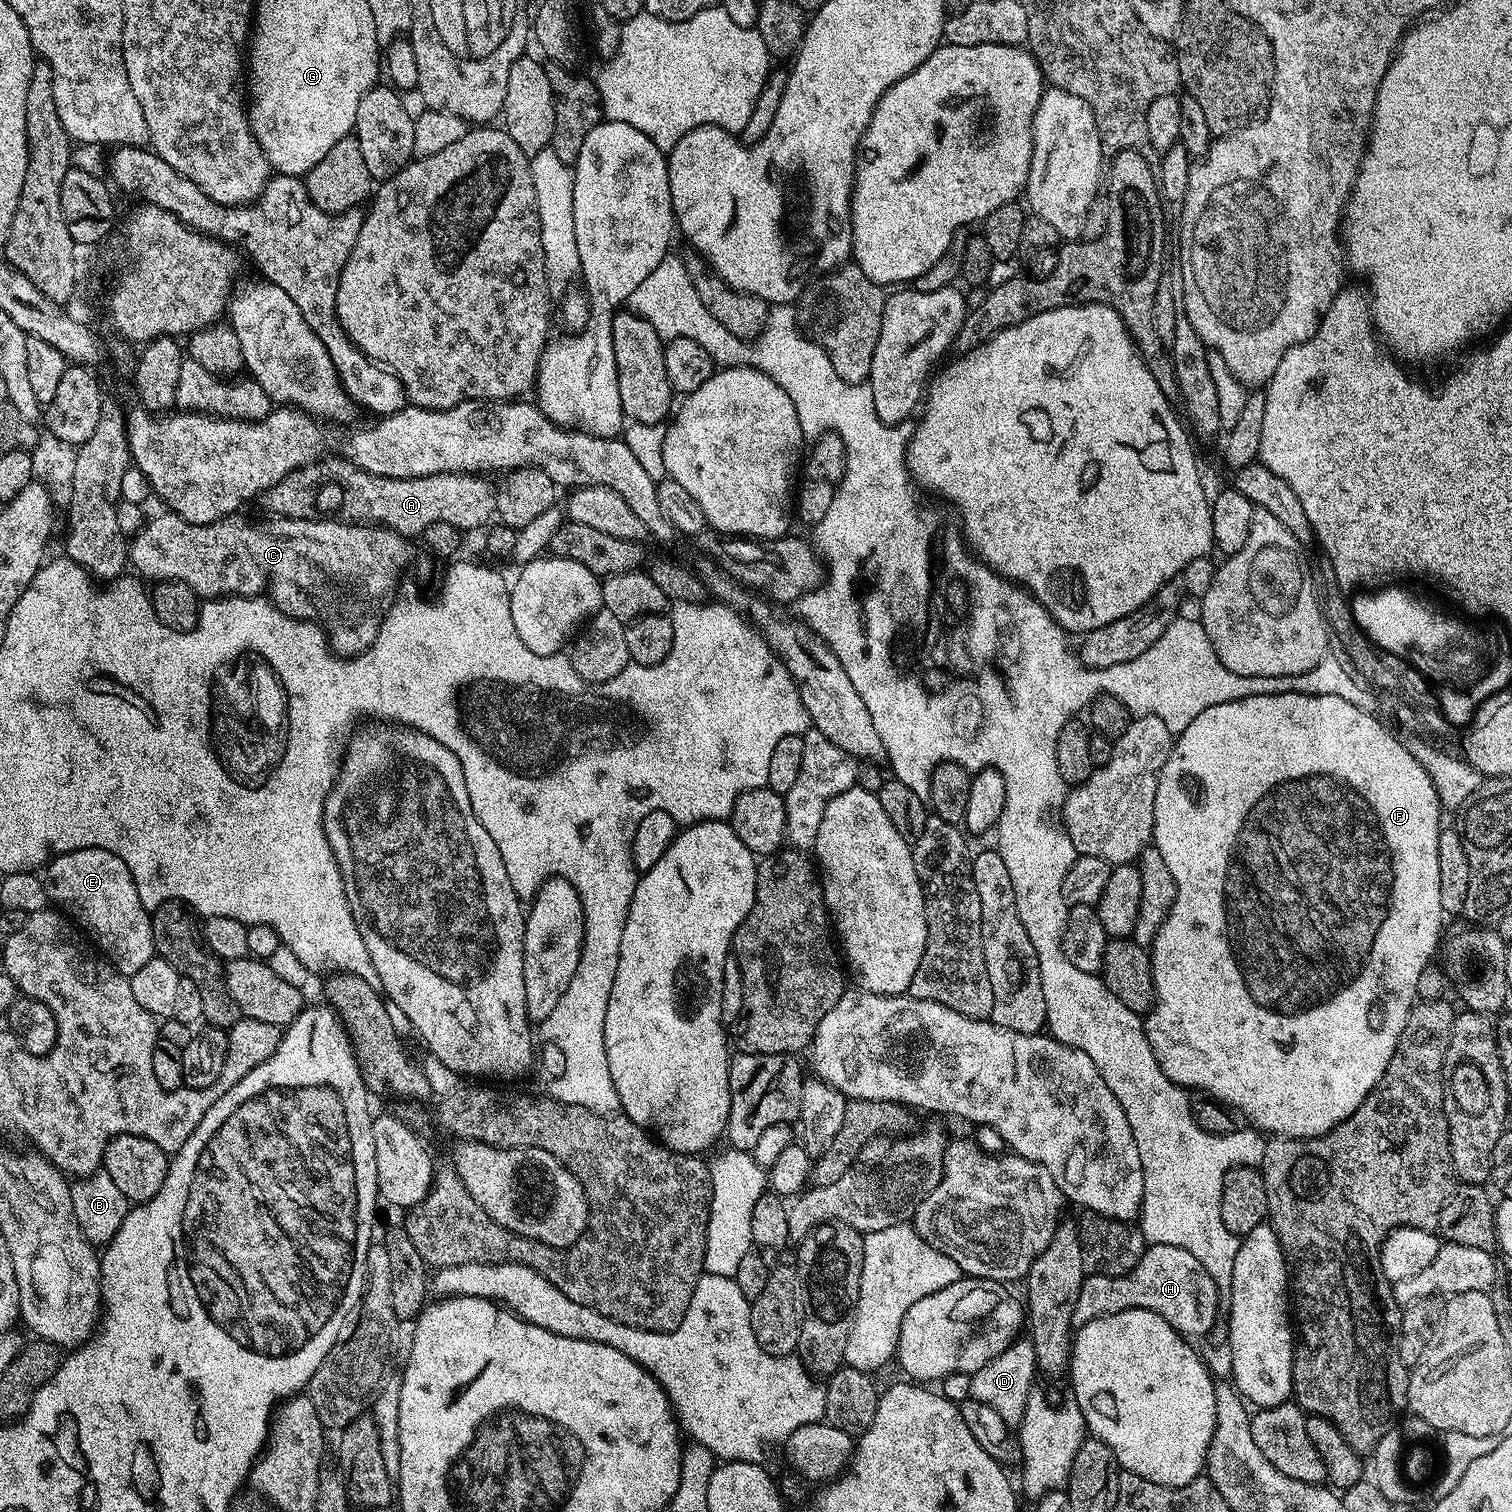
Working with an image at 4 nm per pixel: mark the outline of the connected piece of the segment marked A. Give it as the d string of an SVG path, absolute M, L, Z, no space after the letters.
M321 458L286 474L286 478L266 489L262 503L273 517L289 516L295 520L311 520L320 488L327 484L341 484L348 512L352 515L349 517L353 521L383 526L400 536L420 538L423 537L426 526L431 526L434 522L450 522L450 526L461 530L483 529L496 512L496 492L484 480L487 479L483 475L463 472L434 474L422 478L382 478L343 458Z

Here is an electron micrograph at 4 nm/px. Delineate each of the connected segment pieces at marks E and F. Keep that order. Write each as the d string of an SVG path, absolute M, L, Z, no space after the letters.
M101 848L59 853L45 867L43 876L44 889L49 901L59 909L66 911L69 917L93 940L97 940L103 955L113 967L124 976L131 978L134 973L146 966L155 955L153 946L153 928L149 909L142 906L140 891L133 880L133 875L117 855Z
M1283 692L1282 694L1258 694L1250 698L1238 698L1230 702L1222 702L1218 706L1210 706L1186 726L1175 737L1172 749L1176 756L1170 756L1174 760L1182 762L1200 762L1200 804L1203 807L1194 807L1186 810L1184 814L1176 816L1172 822L1172 830L1153 830L1152 844L1166 858L1166 866L1170 866L1170 874L1174 874L1176 883L1176 897L1174 906L1168 911L1168 917L1162 922L1158 934L1154 938L1150 949L1152 957L1152 977L1154 978L1154 990L1156 999L1150 1011L1143 1017L1144 1032L1148 1035L1150 1046L1154 1050L1154 1058L1158 1058L1158 1066L1162 1066L1162 1074L1170 1078L1170 1082L1180 1085L1185 1090L1195 1090L1200 1094L1207 1094L1221 1104L1227 1104L1229 1108L1237 1108L1244 1115L1245 1121L1251 1127L1264 1134L1271 1134L1273 1137L1291 1136L1293 1140L1309 1140L1315 1136L1326 1134L1334 1126L1338 1126L1374 1090L1376 1083L1386 1074L1386 1066L1390 1066L1390 1058L1398 1046L1398 1038L1402 1030L1406 1030L1406 1018L1410 1014L1412 1005L1417 1003L1416 987L1418 978L1422 975L1422 970L1433 963L1435 954L1442 944L1440 931L1444 928L1446 913L1442 910L1442 894L1440 893L1440 883L1438 882L1438 838L1442 831L1440 815L1442 809L1440 799L1436 793L1434 782L1430 782L1430 774L1422 770L1418 758L1410 754L1407 743L1399 740L1394 733L1388 732L1388 728L1377 717L1370 712L1364 712L1358 706L1346 702L1346 698L1337 696L1311 696L1310 694L1298 694L1297 692Z

